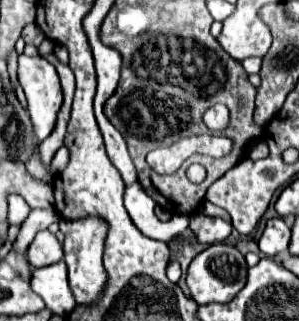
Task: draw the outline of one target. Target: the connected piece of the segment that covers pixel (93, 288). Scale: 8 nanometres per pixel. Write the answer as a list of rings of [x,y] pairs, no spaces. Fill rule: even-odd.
[[[83,217],[83,219],[73,219],[73,221],[59,221],[59,229],[65,233],[63,241],[63,253],[65,253],[65,263],[69,271],[69,287],[73,291],[73,297],[77,305],[93,305],[99,301],[107,287],[107,271],[101,263],[103,255],[103,245],[107,237],[107,223],[101,217]]]

